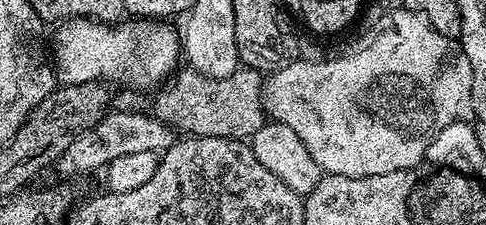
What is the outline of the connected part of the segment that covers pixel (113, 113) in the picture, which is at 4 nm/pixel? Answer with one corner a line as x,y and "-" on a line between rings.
113,108
90,131
78,135
70,147
56,160
54,169
64,177
76,177
79,173
92,173
95,169
103,170
114,159
122,155
131,155
142,151
154,151
157,155
168,152
168,148
178,140
177,130
152,116
151,112
131,113
128,109

